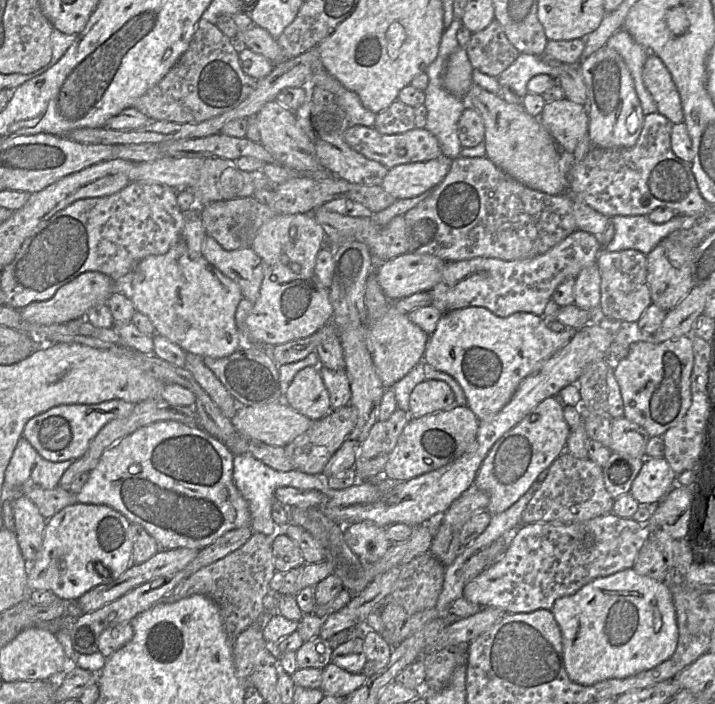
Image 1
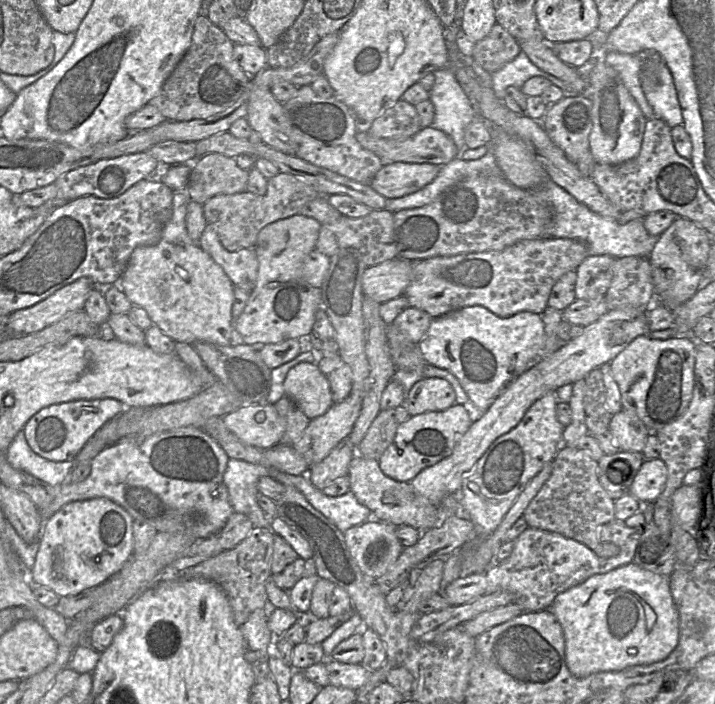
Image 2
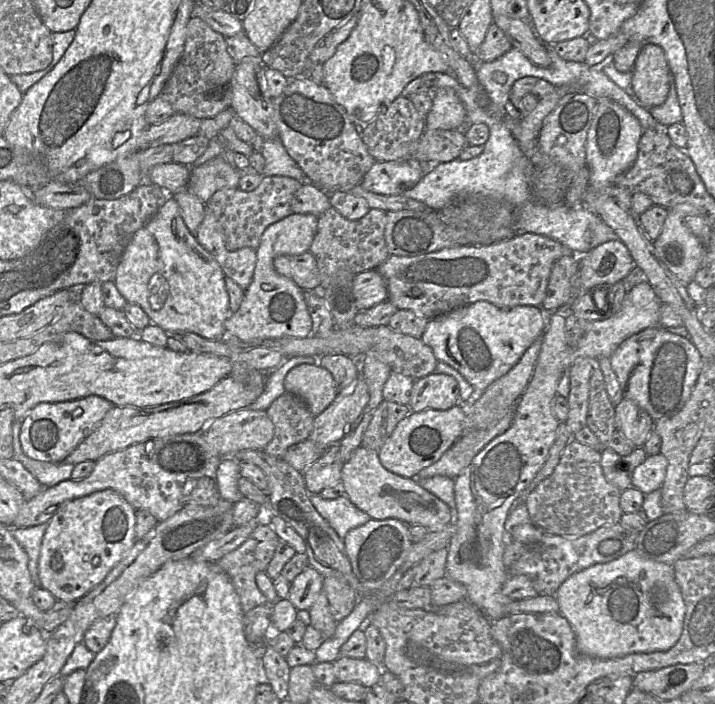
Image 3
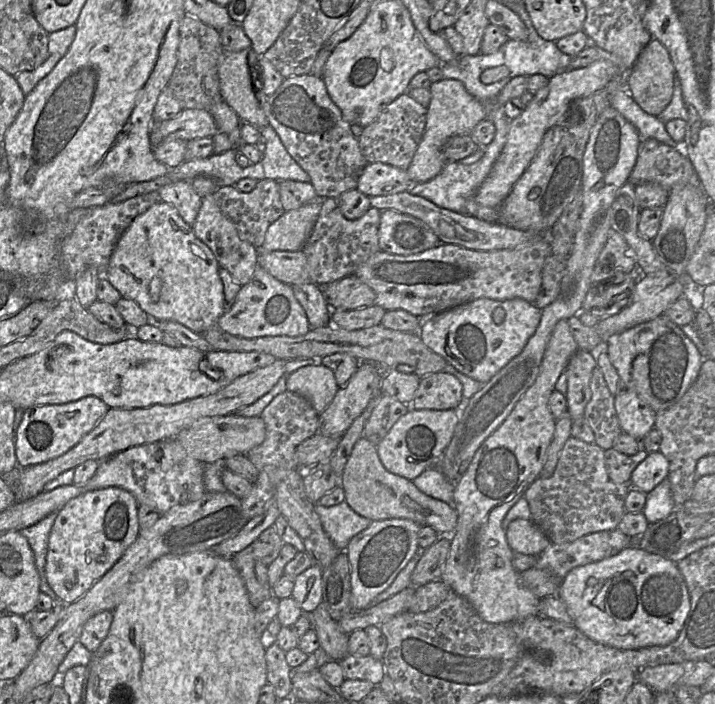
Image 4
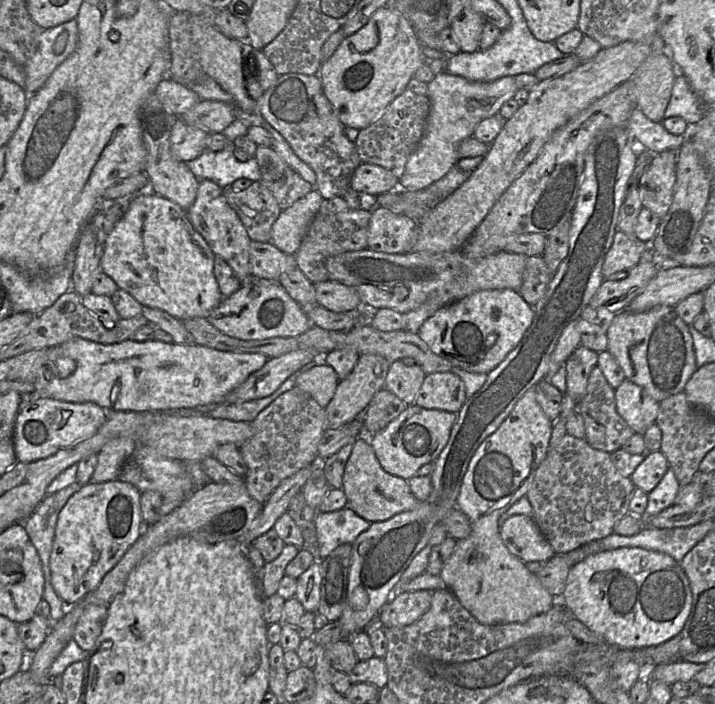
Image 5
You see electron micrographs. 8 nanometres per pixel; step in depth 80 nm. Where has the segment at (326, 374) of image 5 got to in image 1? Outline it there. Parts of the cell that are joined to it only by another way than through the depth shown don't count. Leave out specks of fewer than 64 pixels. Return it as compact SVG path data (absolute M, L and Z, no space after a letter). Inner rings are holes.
M305 367L293 378L284 401L296 412L316 421L331 411L330 396L318 367Z

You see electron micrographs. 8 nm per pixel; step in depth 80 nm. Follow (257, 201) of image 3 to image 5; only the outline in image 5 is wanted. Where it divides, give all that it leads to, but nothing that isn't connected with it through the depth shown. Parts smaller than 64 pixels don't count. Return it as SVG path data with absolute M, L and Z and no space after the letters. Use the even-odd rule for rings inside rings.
M261 180L252 182L245 190L223 188L224 197L243 224L251 241L270 241L271 229L281 209L270 190Z

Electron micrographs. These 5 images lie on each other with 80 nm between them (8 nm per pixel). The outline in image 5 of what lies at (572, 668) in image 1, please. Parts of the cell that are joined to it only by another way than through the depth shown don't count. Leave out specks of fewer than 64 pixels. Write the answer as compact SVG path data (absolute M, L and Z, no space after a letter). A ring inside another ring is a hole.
M639 547L600 551L571 567L559 599L588 629L601 635L608 645L644 649L672 639L683 629L692 607L692 591L686 574L671 556Z

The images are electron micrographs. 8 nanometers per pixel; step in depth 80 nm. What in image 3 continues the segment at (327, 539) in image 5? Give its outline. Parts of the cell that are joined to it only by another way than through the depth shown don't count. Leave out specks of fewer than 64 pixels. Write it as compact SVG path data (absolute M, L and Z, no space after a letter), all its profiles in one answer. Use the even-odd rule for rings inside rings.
M308 493L308 497L316 511L341 539L344 539L350 530L371 520L371 517L358 509L346 495L336 499L324 499L319 494Z

